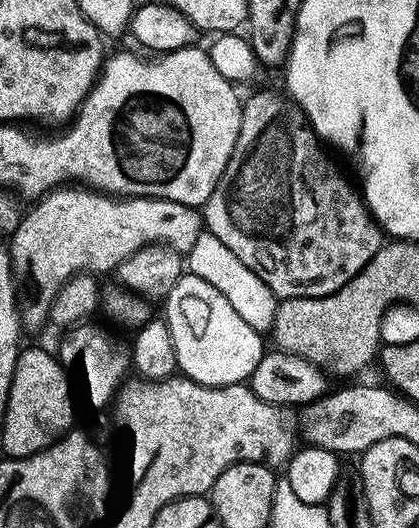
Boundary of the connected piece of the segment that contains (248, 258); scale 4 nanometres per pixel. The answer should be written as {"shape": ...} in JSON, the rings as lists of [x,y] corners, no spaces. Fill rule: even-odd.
{"shape":[[[258,91],[255,95],[245,96],[240,117],[240,137],[236,137],[236,149],[232,149],[232,157],[228,157],[228,165],[216,189],[212,189],[208,201],[204,204],[205,230],[220,241],[224,241],[224,245],[228,245],[228,249],[232,249],[232,253],[236,253],[236,257],[240,257],[240,261],[244,261],[244,265],[248,265],[248,269],[252,269],[252,273],[256,273],[256,277],[260,277],[260,281],[264,281],[264,285],[268,285],[268,289],[272,289],[272,293],[277,295],[279,300],[311,299],[336,293],[336,289],[352,281],[352,277],[356,277],[356,273],[360,273],[360,269],[364,269],[364,265],[368,265],[368,261],[376,257],[384,242],[384,232],[375,221],[374,214],[366,207],[366,200],[363,199],[361,190],[346,180],[345,173],[330,160],[329,153],[331,154],[324,146],[323,140],[319,139],[317,133],[306,122],[305,113],[285,94]]]}

